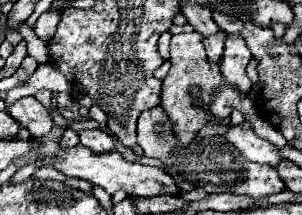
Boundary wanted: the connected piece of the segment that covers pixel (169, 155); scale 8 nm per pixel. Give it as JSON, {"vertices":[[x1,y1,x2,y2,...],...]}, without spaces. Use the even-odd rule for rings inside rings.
{"vertices":[[158,105,148,111,144,111,138,119,138,145,142,147,146,157,154,157,162,161,164,171,180,181,190,183,192,187,204,189,208,193,236,193,236,195,248,195,254,199,278,193,286,189,286,185,280,181,278,173,274,173,272,167,252,163,242,157,242,153,230,145,222,135,210,135,202,137,200,133,190,141,190,145,180,147,178,133,174,131,174,125,168,117,168,113]]}

